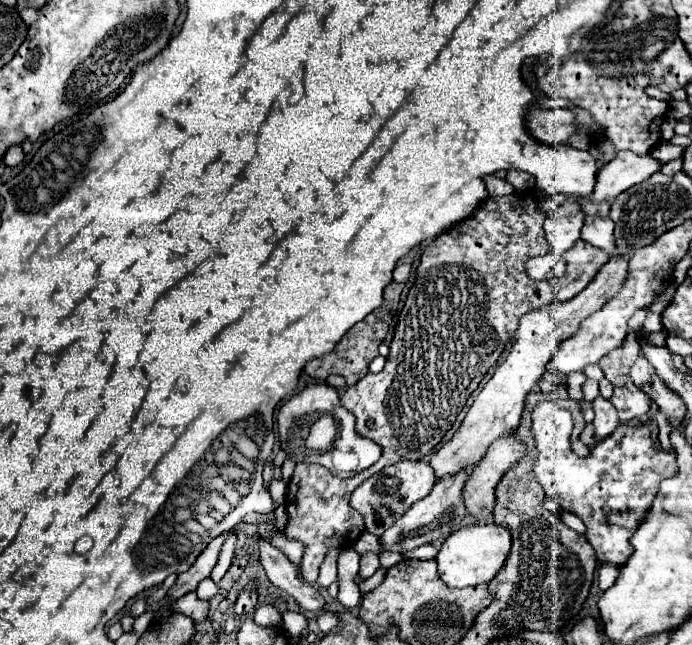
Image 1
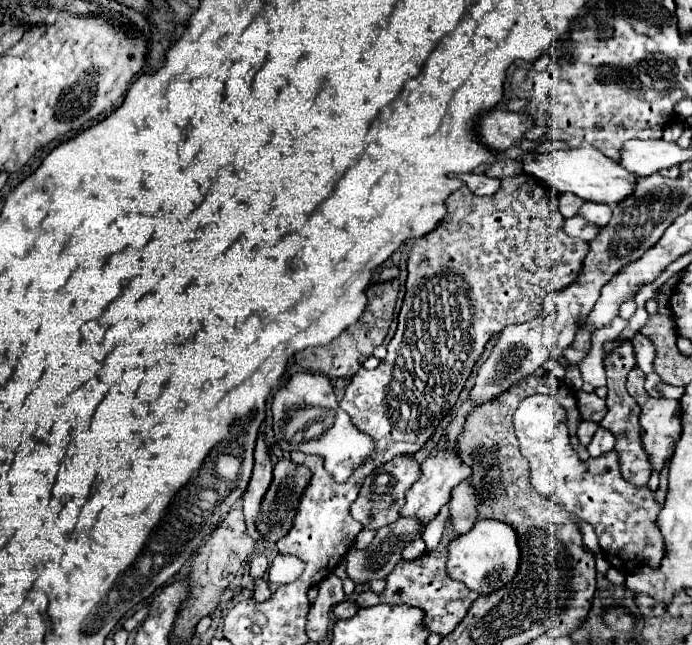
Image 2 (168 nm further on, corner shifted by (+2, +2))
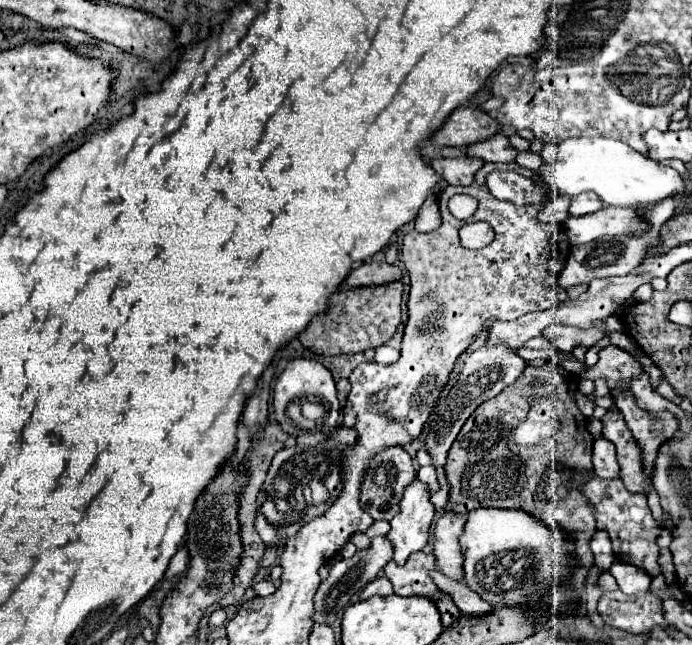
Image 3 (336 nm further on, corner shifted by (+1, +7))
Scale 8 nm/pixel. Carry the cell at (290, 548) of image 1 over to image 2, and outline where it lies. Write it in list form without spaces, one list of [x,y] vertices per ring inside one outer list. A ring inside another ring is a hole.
[[[277,554],[269,566],[267,580],[275,584],[289,584],[303,572],[303,562],[293,554]]]

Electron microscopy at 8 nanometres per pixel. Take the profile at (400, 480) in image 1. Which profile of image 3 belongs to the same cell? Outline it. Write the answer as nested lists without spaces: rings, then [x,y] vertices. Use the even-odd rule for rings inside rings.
[[[396,445],[396,447],[384,449],[374,457],[374,461],[370,461],[370,469],[366,469],[366,477],[362,479],[362,489],[360,489],[362,509],[370,513],[376,521],[378,519],[390,521],[398,513],[402,493],[414,481],[414,477],[416,477],[414,463],[412,463],[412,457],[404,451],[404,447]]]

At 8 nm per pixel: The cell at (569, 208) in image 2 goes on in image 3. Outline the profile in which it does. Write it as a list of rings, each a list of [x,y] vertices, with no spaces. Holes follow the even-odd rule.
[[[558,197],[554,201],[550,201],[548,205],[544,205],[544,209],[540,211],[538,219],[544,223],[550,223],[554,227],[562,225],[568,219],[568,201],[570,197]]]

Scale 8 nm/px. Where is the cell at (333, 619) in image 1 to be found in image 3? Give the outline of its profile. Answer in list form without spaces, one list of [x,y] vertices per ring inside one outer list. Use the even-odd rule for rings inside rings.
[[[382,575],[382,577],[378,577],[378,579],[374,579],[364,591],[362,591],[362,595],[360,595],[360,599],[366,599],[366,597],[372,597],[372,595],[390,595],[390,593],[394,593],[394,589],[392,589],[392,583]]]

